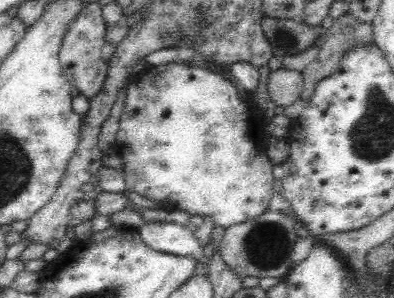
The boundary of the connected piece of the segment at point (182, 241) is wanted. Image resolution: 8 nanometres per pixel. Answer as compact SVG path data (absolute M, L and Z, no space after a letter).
M148 221L140 229L142 242L152 250L176 256L191 256L207 262L200 240L184 225L176 222Z

